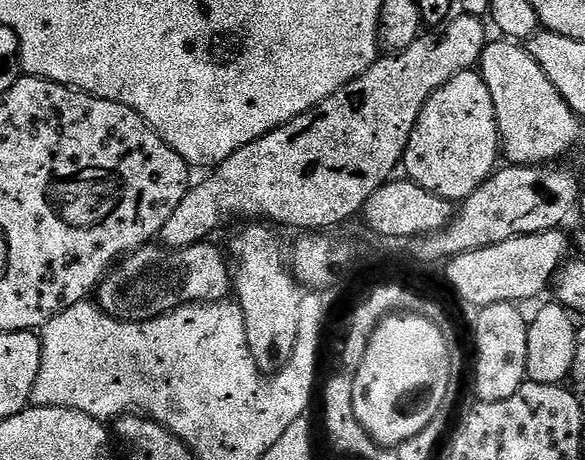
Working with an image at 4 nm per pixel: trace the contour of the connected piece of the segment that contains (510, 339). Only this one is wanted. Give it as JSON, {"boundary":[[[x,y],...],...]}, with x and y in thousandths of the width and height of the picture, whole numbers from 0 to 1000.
{"boundary":[[[880,659],[839,661],[814,685],[814,863],[819,874],[858,874],[899,830],[899,743],[904,698]]]}

